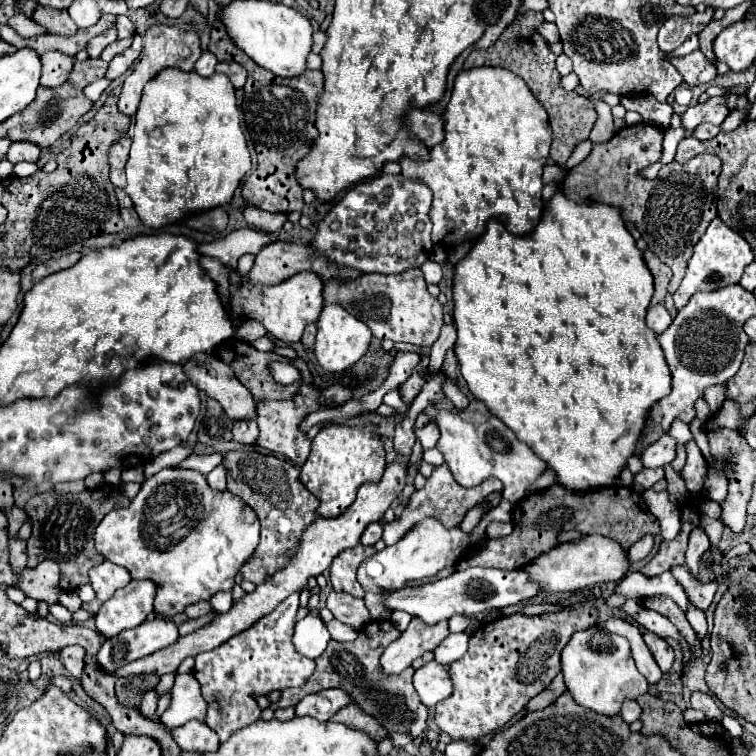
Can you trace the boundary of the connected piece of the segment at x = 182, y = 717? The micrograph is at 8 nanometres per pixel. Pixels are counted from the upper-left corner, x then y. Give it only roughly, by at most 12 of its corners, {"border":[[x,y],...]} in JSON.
{"border":[[176,674],[172,704],[160,716],[168,728],[206,718],[194,674]]}

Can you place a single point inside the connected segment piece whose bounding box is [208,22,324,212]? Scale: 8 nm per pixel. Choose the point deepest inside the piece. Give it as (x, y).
(279, 112)

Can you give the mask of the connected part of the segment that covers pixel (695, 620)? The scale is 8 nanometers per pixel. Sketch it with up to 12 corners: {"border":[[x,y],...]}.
{"border":[[690,604],[688,618],[698,640],[706,636],[706,616]]}

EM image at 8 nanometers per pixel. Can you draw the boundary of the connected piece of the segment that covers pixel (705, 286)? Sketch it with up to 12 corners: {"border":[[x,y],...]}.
{"border":[[718,218],[694,246],[680,288],[694,292],[736,284],[754,260],[740,234]]}

